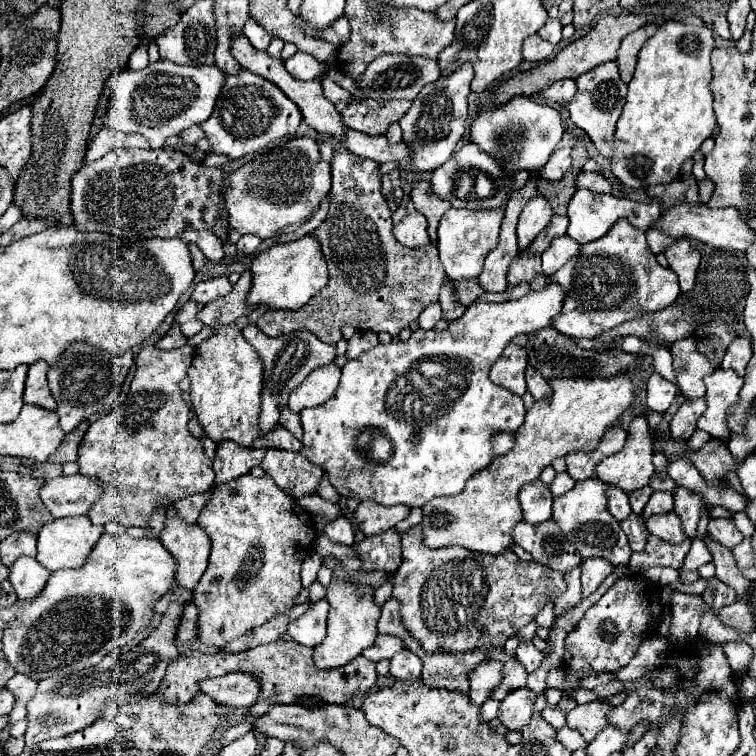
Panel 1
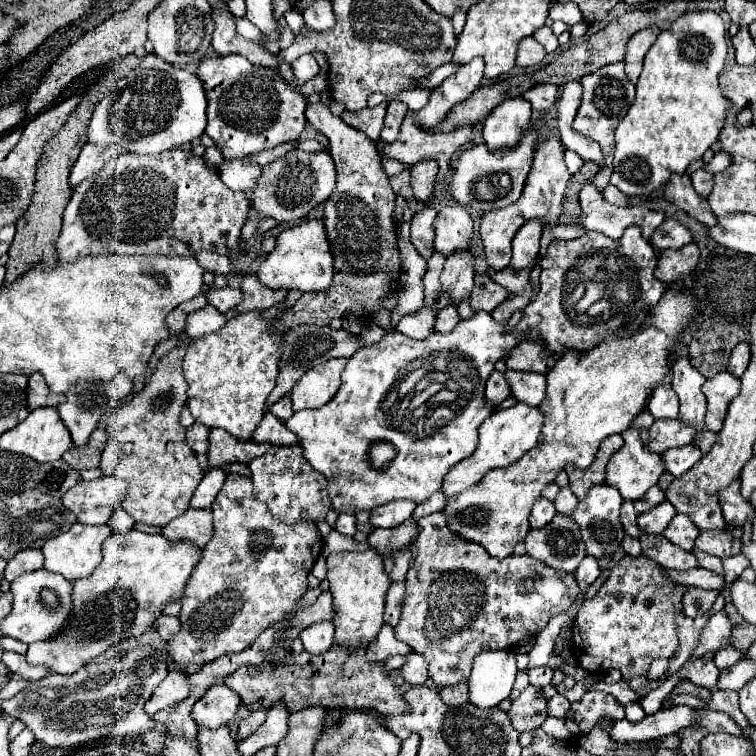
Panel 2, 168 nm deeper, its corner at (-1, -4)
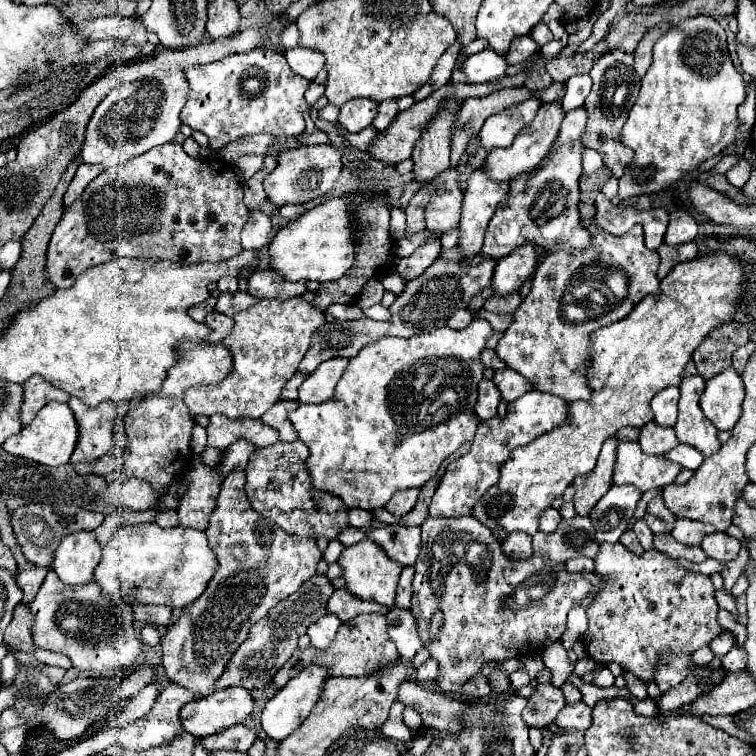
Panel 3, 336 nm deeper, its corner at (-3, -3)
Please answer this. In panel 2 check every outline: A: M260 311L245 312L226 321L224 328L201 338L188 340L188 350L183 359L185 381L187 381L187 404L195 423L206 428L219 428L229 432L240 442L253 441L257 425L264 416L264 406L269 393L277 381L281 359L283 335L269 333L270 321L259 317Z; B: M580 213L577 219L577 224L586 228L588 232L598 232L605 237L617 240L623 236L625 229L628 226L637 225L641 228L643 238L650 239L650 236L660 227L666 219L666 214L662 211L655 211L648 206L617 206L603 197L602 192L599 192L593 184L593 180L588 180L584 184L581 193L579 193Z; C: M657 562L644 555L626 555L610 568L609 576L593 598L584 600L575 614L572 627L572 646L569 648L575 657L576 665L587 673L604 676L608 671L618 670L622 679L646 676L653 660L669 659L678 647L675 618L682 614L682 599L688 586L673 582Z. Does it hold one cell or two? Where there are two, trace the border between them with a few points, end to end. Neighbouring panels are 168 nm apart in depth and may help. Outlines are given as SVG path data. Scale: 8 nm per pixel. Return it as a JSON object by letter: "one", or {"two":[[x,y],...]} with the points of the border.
{"A":"one","B":"one","C":"one"}

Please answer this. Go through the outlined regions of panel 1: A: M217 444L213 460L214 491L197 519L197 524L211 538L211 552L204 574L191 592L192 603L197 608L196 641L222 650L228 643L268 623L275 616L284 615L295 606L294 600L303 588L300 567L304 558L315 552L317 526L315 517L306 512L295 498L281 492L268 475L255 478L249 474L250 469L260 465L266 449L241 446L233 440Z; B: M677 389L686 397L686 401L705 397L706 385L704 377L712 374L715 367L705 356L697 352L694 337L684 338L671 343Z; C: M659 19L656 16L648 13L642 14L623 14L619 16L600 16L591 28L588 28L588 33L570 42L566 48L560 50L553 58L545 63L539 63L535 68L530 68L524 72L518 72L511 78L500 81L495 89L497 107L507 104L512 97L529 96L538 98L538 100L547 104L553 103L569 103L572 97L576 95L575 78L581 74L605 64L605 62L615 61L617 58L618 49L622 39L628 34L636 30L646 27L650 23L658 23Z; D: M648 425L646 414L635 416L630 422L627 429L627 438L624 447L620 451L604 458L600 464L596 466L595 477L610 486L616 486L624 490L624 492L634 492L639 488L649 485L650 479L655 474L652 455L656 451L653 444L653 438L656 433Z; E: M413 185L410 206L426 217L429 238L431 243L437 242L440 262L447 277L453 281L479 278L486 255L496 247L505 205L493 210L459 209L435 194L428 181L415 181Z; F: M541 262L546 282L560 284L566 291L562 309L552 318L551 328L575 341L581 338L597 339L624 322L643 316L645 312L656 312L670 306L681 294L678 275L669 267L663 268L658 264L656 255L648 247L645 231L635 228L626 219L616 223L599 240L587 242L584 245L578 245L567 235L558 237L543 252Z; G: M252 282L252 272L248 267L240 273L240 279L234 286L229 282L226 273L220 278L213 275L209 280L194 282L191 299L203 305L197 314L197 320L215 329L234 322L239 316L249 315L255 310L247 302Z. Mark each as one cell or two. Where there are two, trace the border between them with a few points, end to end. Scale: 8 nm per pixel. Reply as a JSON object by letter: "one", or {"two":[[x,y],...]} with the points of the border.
{"A":{"two":[[248,473],[243,473],[234,479],[229,479],[215,485]]},"B":"one","C":{"two":[[574,80],[564,78],[549,83],[536,97]]},"D":"one","E":{"two":[[451,207],[439,219],[436,228],[437,241]]},"F":{"two":[[580,245],[578,251],[572,257],[555,272],[546,276]]},"G":{"two":[[233,286],[227,294],[208,301],[203,305]]}}

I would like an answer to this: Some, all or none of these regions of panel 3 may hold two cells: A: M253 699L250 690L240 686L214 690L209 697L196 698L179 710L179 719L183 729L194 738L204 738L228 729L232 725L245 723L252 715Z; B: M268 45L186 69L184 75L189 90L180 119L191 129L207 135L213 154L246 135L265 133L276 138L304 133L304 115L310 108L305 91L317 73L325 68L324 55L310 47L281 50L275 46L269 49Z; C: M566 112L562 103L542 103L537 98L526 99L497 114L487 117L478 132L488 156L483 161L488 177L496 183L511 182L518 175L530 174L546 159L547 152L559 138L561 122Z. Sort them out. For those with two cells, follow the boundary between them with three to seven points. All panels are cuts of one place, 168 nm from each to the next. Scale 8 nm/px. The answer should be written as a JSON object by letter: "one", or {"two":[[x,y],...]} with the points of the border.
{"A":"one","B":{"two":[[283,50],[287,65],[295,73],[301,74],[310,80]]},"C":{"two":[[542,103],[531,121],[514,137],[510,144],[492,148],[488,152]]}}

